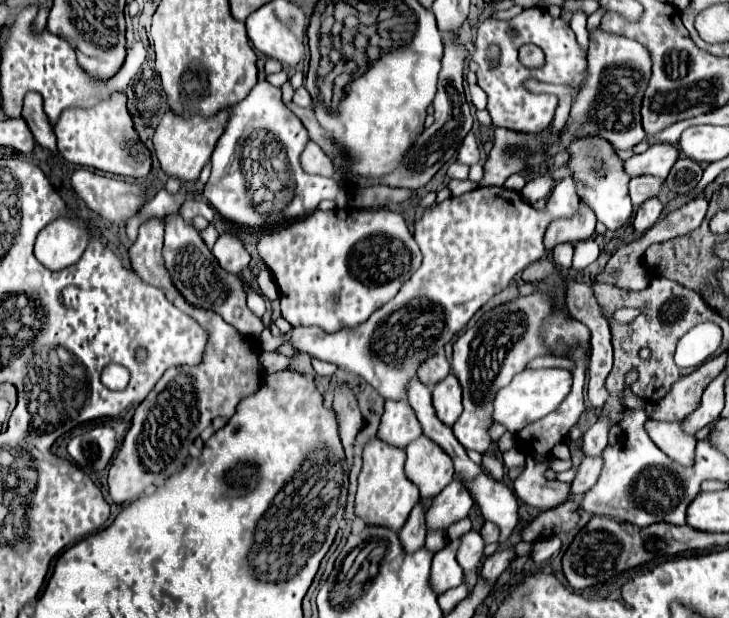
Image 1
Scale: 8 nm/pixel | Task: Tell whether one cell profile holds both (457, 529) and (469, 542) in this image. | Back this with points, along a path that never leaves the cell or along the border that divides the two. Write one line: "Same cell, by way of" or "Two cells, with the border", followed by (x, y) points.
Two cells, with the border (459, 540), (459, 538), (462, 535), (464, 535), (464, 533), (471, 531), (475, 527)

